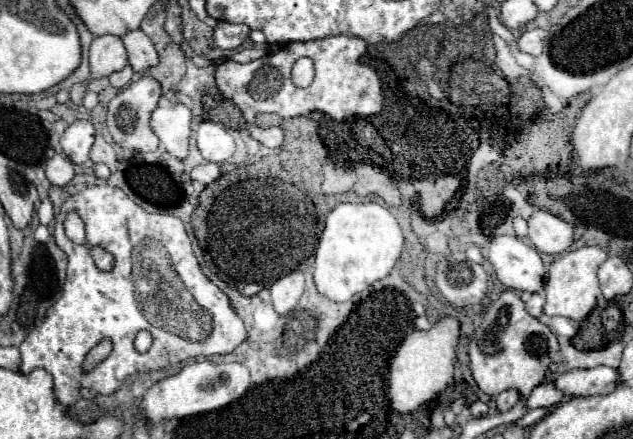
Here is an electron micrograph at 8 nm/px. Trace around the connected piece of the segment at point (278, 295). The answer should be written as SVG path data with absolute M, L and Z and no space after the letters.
M299 270L289 272L283 278L279 278L277 282L273 282L269 292L271 292L275 310L279 314L289 314L297 306L301 294L303 294L303 288L305 288L305 278L303 278L303 272L299 272Z

